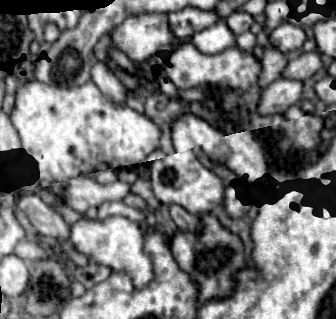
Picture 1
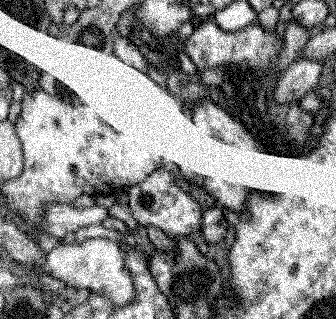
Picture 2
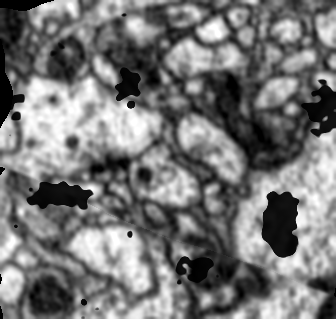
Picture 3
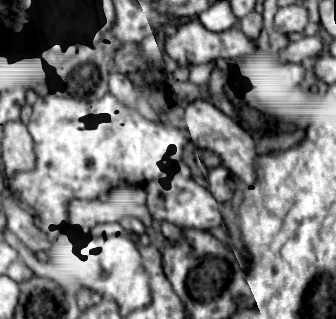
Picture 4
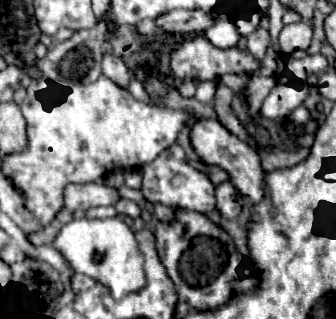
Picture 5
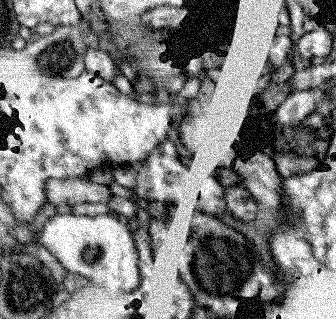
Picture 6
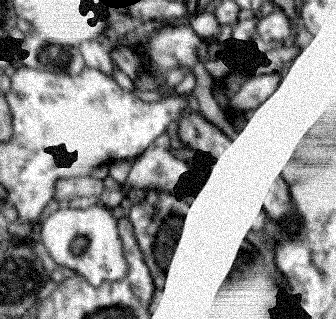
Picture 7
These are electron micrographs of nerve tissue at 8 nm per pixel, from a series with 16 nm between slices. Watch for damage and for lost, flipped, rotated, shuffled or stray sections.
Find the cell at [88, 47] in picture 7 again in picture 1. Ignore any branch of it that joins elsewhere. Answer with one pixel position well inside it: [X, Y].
[114, 90]

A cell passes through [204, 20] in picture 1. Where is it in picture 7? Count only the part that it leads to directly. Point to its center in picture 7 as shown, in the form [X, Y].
[146, 8]

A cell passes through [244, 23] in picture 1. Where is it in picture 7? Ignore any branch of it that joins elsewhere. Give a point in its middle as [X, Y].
[228, 12]

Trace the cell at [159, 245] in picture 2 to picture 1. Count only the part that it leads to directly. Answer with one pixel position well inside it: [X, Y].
[188, 223]

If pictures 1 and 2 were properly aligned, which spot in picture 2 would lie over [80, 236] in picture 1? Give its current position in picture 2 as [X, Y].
[57, 261]

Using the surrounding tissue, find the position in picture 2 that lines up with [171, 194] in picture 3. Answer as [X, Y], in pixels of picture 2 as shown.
[173, 219]

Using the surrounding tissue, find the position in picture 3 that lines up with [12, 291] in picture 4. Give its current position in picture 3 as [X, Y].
[18, 278]

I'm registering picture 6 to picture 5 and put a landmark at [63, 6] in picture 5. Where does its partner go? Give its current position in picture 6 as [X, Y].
[43, 0]

